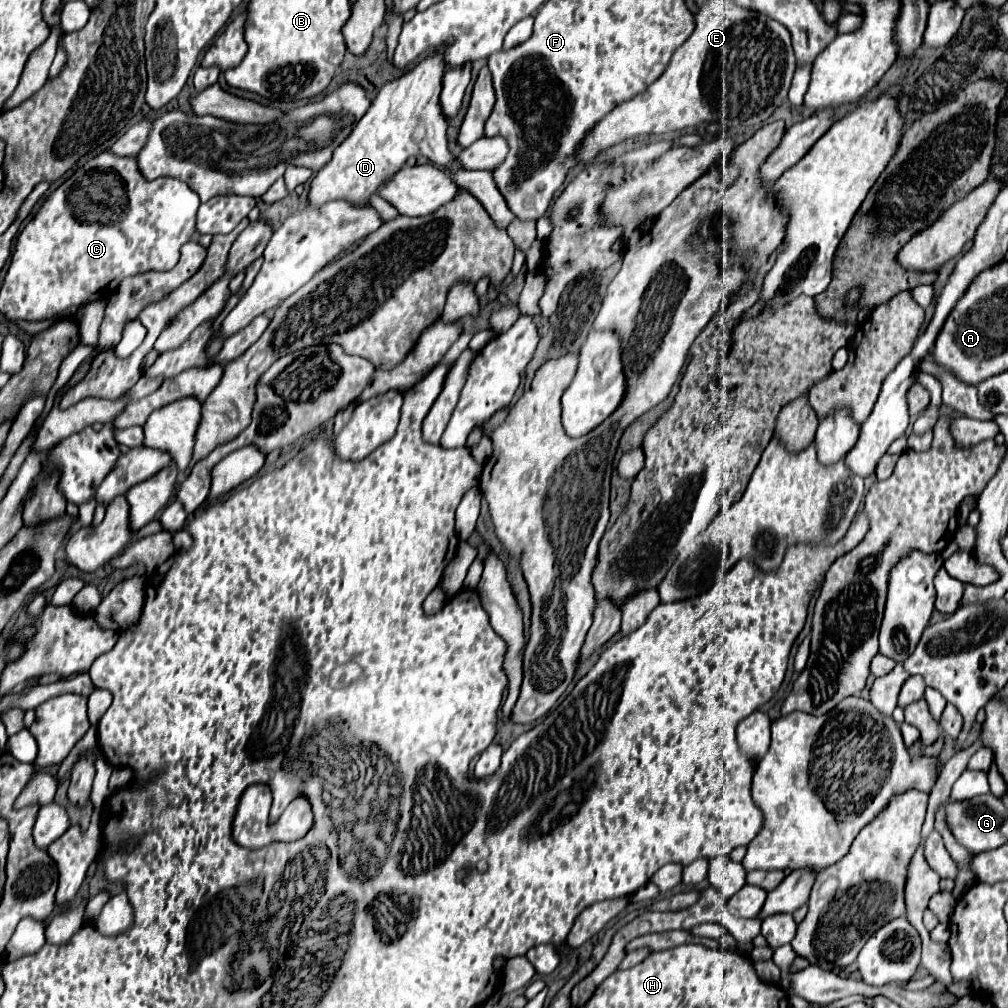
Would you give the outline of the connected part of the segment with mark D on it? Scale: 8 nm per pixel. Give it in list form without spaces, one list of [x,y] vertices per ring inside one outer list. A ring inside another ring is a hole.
[[[441,47],[421,63],[417,63],[403,77],[385,83],[375,99],[371,101],[369,111],[355,125],[351,135],[333,151],[333,159],[313,177],[309,189],[309,205],[319,207],[327,201],[345,199],[351,203],[367,203],[373,193],[391,179],[407,161],[409,155],[425,155],[437,167],[451,173],[455,183],[469,193],[473,193],[497,227],[507,229],[513,221],[513,213],[509,211],[503,195],[497,191],[491,171],[463,171],[459,169],[457,157],[451,155],[447,147],[447,119],[443,115],[439,93],[445,71],[445,59],[441,55]]]

